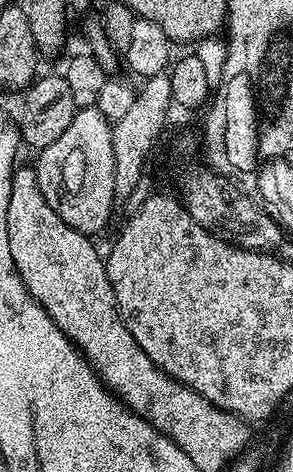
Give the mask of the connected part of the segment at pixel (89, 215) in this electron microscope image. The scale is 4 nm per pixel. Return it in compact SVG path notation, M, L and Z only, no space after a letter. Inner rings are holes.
M95 106L77 109L72 117L72 125L64 129L64 133L57 141L52 141L52 145L48 145L36 155L38 184L40 193L44 193L44 201L48 201L48 205L52 205L58 216L81 235L94 237L97 236L97 231L104 230L116 202L111 126L111 121L106 119L104 113L98 111Z

